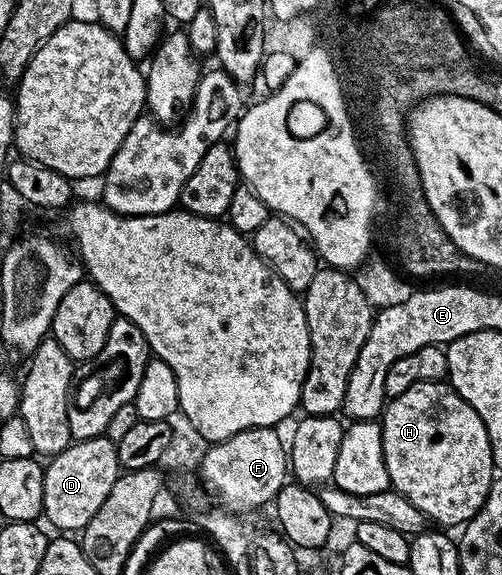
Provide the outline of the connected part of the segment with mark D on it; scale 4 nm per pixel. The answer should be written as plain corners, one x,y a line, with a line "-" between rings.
103,435
90,440
70,443
67,450
63,450
45,464
45,481
43,482
44,519
47,518
55,527
62,528
65,531
62,533
80,533
81,529
87,526
87,522
91,522
91,518
95,518
99,506
103,506
103,502
107,502
107,494
111,494
111,486
115,486
115,482
122,471
116,440
111,440
108,436

